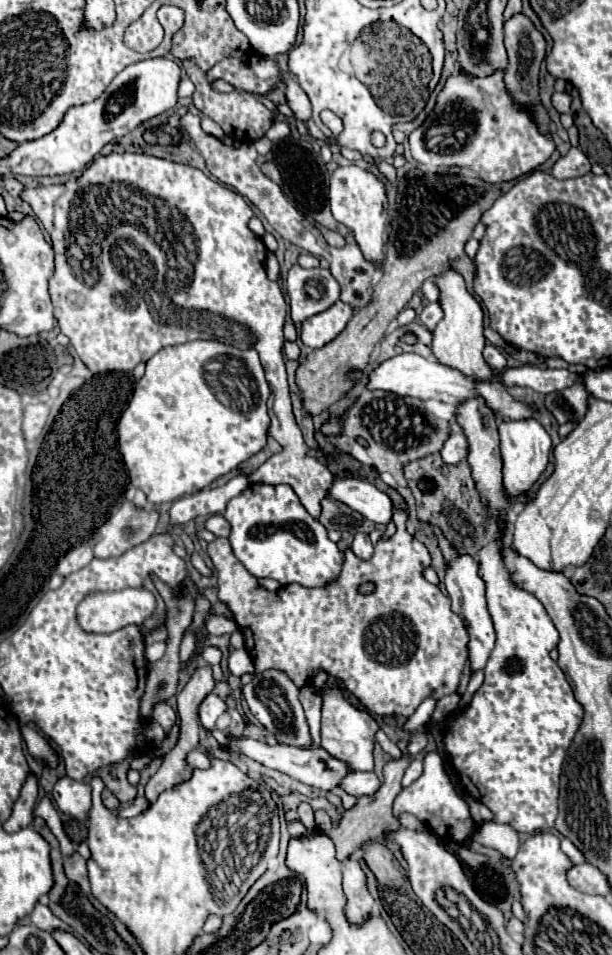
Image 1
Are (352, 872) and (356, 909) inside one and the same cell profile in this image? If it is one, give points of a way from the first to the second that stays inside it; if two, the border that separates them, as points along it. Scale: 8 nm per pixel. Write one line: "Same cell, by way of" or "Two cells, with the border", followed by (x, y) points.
Same cell, by way of (351, 891)

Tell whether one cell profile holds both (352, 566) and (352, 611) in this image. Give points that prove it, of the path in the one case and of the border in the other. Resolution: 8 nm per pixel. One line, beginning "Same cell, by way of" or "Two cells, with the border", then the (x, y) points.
Same cell, by way of (352, 605)

